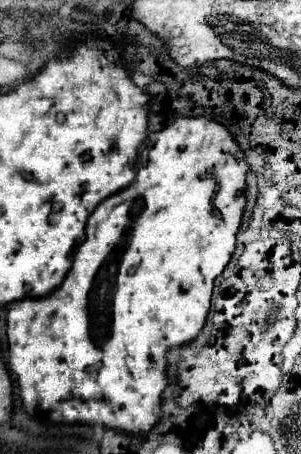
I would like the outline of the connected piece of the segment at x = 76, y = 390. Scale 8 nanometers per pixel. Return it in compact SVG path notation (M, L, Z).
M199 116L199 118L177 118L165 130L151 134L147 140L147 148L139 154L137 160L137 178L131 186L103 200L95 212L87 220L85 234L87 238L75 252L73 266L63 280L63 284L43 298L27 298L13 302L7 308L7 338L9 338L9 368L17 376L21 406L29 416L37 412L47 414L47 418L55 424L87 424L87 426L103 426L115 428L115 432L131 432L135 436L145 436L159 422L159 408L163 406L163 390L169 386L167 378L167 352L171 348L181 348L193 344L199 332L205 326L213 280L225 270L235 250L235 236L241 226L241 216L245 208L245 176L249 166L245 156L233 136L221 124Z

